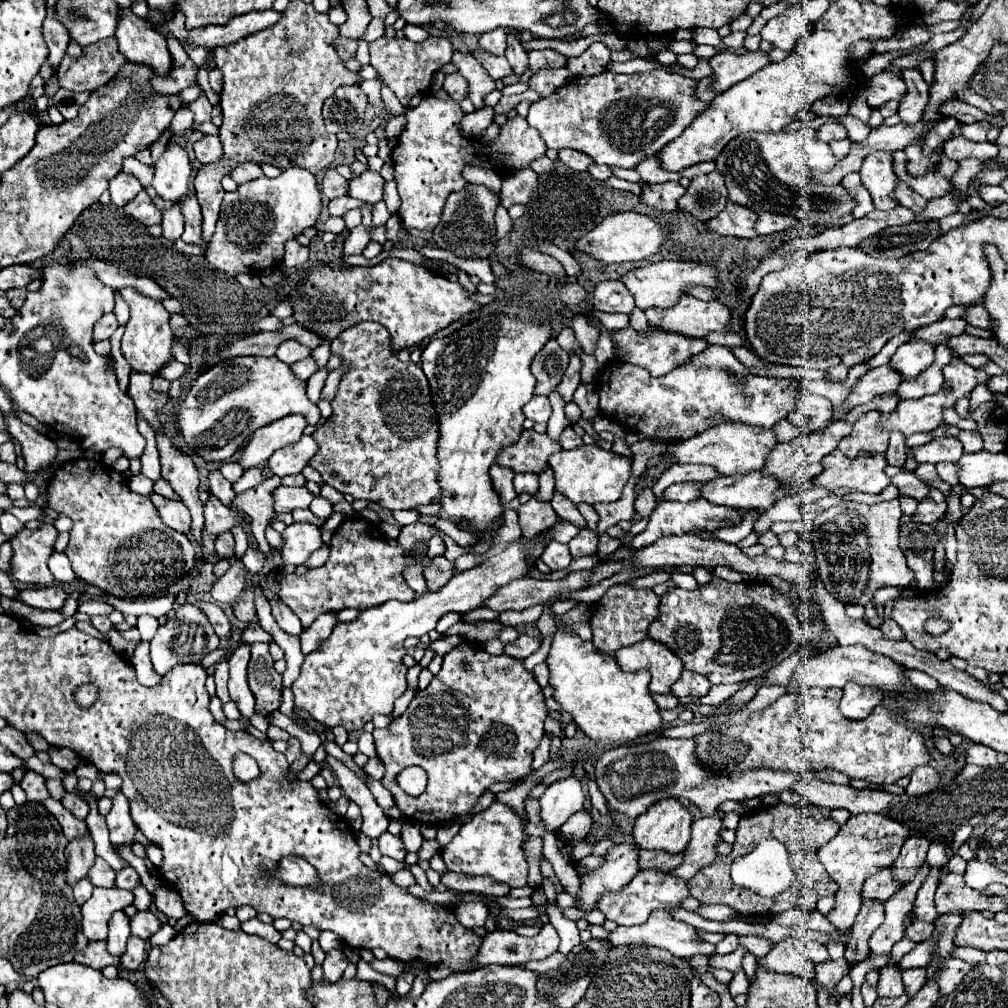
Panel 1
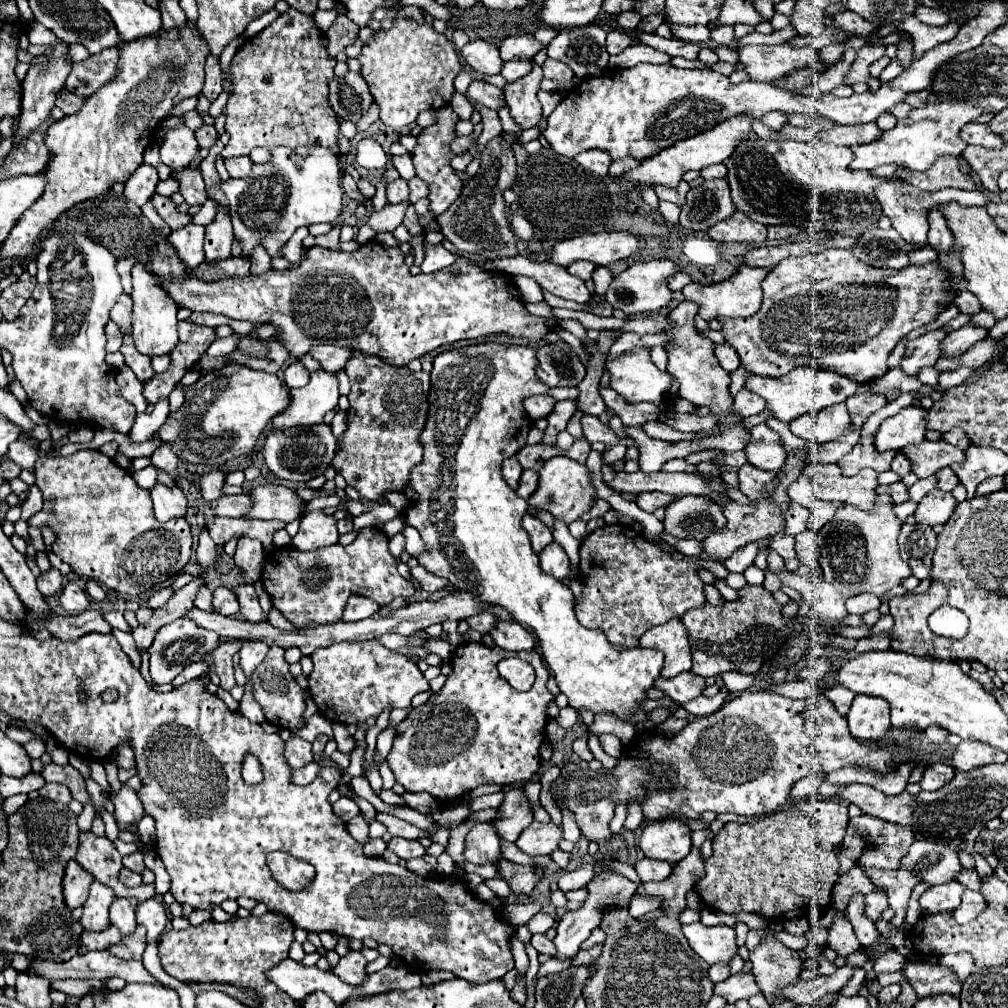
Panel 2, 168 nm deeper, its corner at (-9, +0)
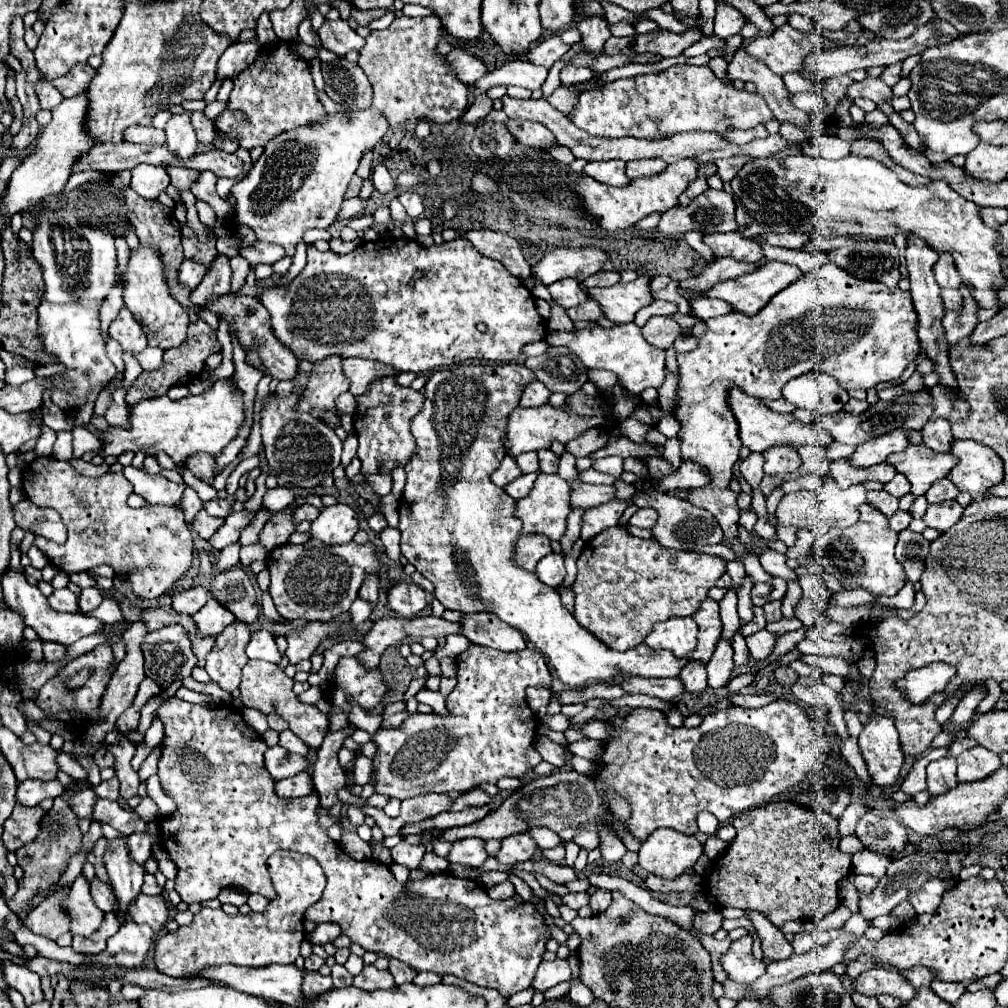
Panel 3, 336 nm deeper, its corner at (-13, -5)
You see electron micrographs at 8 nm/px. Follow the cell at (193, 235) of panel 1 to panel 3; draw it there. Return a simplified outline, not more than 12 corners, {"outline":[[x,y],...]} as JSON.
{"outline":[[166,166],[172,186],[190,190],[196,172],[188,168]]}

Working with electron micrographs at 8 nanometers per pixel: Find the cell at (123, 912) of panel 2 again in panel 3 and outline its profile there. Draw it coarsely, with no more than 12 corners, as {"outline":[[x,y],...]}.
{"outline":[[124,836],[108,840],[104,866],[122,914],[140,894],[144,868]]}

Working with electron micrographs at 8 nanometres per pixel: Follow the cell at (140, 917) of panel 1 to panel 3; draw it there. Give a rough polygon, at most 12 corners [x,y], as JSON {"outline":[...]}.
{"outline":[[140,892],[130,902],[134,922],[158,932],[168,920],[162,896]]}

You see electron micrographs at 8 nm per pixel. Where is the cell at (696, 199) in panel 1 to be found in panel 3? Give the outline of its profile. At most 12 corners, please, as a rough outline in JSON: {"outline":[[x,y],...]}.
{"outline":[[708,188],[664,212],[658,230],[734,232],[734,200]]}

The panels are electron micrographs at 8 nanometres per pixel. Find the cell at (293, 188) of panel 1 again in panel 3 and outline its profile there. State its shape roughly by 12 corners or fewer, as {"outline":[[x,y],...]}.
{"outline":[[348,108],[274,136],[236,218],[294,256],[388,130]]}

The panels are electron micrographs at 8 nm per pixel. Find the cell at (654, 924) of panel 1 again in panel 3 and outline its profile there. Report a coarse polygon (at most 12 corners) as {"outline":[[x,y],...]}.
{"outline":[[752,936],[732,942],[722,956],[728,978],[752,984],[766,970],[754,958]]}

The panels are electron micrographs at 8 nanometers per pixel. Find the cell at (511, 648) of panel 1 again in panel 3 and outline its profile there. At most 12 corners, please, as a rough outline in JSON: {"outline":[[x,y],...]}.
{"outline":[[488,612],[466,614],[460,634],[472,644],[520,652],[526,642],[516,628]]}

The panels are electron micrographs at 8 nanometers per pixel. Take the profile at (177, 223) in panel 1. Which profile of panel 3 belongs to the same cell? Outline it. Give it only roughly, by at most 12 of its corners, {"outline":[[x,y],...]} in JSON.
{"outline":[[182,262],[178,280],[188,290],[202,282],[206,270],[198,262]]}

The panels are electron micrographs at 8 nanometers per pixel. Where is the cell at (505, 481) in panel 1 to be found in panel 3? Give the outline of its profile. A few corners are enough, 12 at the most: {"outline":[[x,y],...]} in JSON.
{"outline":[[504,456],[490,474],[496,486],[504,488],[522,472],[516,460]]}

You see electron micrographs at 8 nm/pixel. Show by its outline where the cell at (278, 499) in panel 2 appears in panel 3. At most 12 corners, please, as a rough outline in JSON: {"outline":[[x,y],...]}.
{"outline":[[244,510],[224,518],[208,540],[214,550],[238,542],[242,530],[256,514]]}

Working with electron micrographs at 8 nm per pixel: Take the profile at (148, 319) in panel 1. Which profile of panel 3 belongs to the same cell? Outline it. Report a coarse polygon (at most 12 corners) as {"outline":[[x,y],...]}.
{"outline":[[130,250],[124,304],[148,346],[184,342],[190,318],[170,294],[160,250]]}

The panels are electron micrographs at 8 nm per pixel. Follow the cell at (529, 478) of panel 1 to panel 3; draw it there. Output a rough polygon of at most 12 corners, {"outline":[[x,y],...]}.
{"outline":[[522,474],[504,486],[504,492],[520,500],[532,490],[538,474]]}

